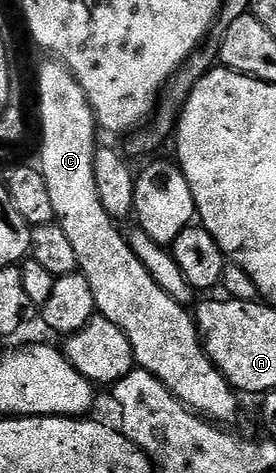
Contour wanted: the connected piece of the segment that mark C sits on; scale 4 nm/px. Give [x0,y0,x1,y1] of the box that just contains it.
[36,59,241,423]

